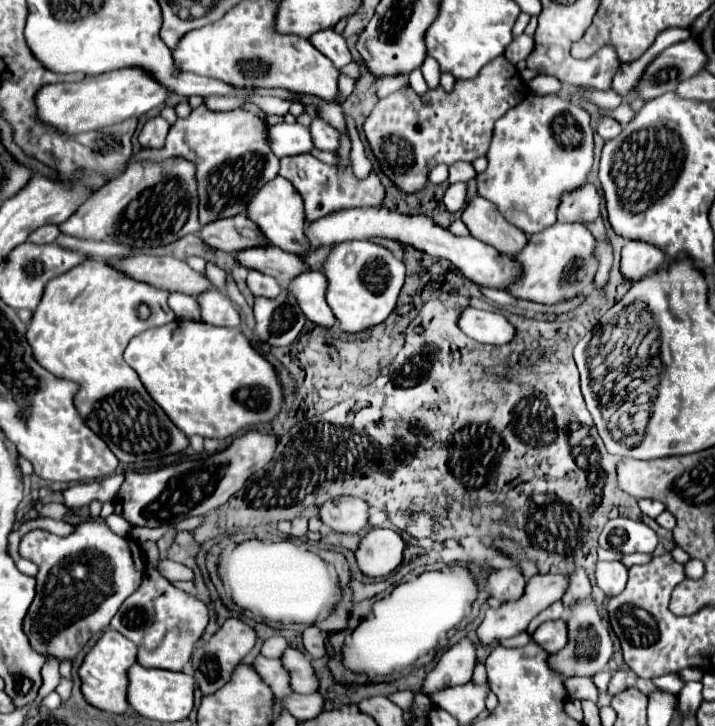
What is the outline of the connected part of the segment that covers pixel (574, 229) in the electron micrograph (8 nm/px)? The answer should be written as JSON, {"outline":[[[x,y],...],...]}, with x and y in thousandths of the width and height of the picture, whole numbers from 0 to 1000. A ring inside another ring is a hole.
{"outline":[[[775,307],[758,321],[741,324],[736,343],[722,357],[730,362],[733,382],[710,395],[710,404],[727,412],[738,412],[755,420],[775,420],[806,404],[828,398],[828,376],[834,376],[834,360],[828,360],[831,326],[814,307]]]}

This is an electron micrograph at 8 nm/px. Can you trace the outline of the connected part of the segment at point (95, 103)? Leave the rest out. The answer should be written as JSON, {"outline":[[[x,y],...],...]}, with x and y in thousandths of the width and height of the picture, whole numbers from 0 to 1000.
{"outline":[[[193,92],[162,95],[140,103],[123,103],[112,114],[76,114],[62,117],[53,128],[53,161],[84,178],[87,183],[117,183],[143,178],[148,172],[171,169],[182,161],[196,161],[213,150],[232,145],[241,125],[218,112],[207,98]]]}

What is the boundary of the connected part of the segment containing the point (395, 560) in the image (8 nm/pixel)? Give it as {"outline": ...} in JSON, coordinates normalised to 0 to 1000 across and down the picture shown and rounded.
{"outline":[[[517,729],[498,759],[498,770],[515,795],[537,795],[562,778],[565,753],[568,745],[557,731]]]}

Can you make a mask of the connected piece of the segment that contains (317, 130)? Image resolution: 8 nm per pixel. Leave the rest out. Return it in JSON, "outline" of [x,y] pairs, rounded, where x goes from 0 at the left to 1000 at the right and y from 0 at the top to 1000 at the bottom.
{"outline":[[[439,164],[434,169],[434,183],[436,183],[439,202],[456,205],[456,208],[467,208],[470,205],[470,200],[473,200],[473,183],[470,183],[470,178],[464,178],[450,164]]]}

